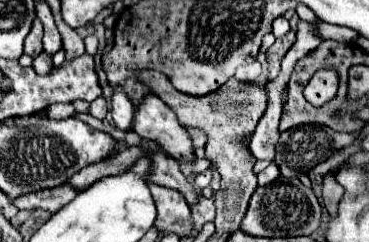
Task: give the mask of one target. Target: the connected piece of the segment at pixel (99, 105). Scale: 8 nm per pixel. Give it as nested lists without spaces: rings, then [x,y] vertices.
[[[98,97],[90,103],[90,115],[96,117],[96,119],[106,119],[106,113],[108,113],[108,105],[106,105],[106,99],[104,97]]]

